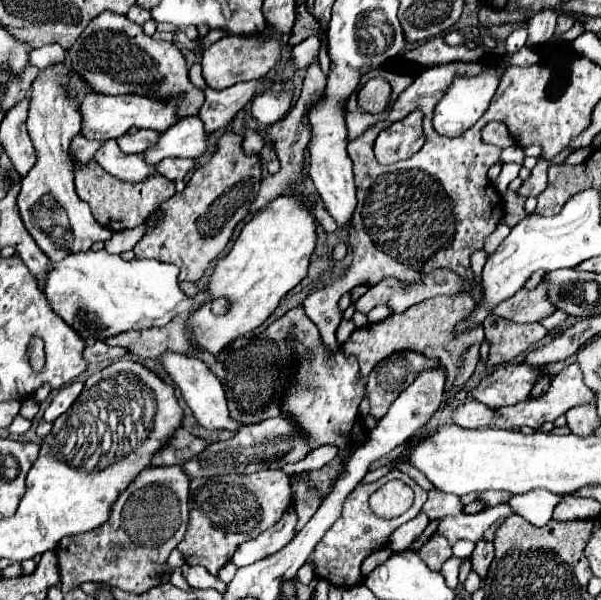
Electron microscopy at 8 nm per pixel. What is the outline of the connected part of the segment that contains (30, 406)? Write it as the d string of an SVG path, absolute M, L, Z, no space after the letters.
M34 398L22 402L22 408L20 408L20 416L22 416L22 418L32 420L32 418L36 416L36 412L38 412L38 402L36 402Z

